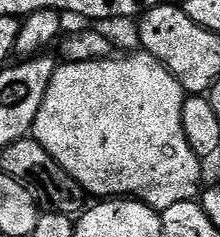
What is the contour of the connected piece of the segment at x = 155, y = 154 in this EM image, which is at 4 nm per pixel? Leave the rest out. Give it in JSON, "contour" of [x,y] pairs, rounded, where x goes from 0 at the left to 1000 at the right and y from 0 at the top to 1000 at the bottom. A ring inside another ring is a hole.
{"contour":[[[623,215],[623,236],[582,236],[568,253],[495,245],[427,262],[355,262],[350,270],[277,266],[255,291],[245,329],[227,329],[227,363],[209,380],[209,414],[191,414],[191,447],[173,464],[155,582],[209,637],[273,688],[273,700],[382,789],[386,814],[436,823],[436,835],[614,835],[686,878],[741,886],[795,869],[809,852],[891,844],[918,806],[909,776],[914,662],[882,650],[864,599],[845,599],[845,565],[827,549],[827,447],[845,418],[836,367],[764,308],[750,270],[727,270],[668,219]]]}

